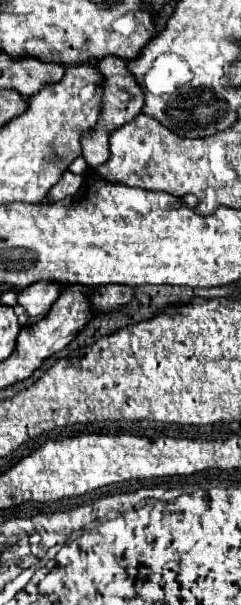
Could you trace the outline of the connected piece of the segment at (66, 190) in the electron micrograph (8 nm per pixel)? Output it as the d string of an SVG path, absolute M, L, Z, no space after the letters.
M66 171L62 175L62 179L50 189L48 201L54 203L54 201L60 201L64 197L70 197L70 195L74 195L80 189L80 185L82 185L82 175L74 175L74 173Z

